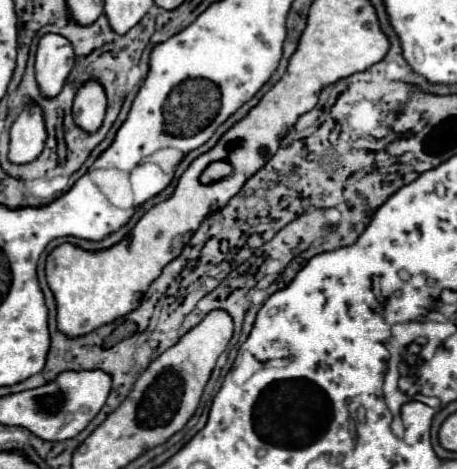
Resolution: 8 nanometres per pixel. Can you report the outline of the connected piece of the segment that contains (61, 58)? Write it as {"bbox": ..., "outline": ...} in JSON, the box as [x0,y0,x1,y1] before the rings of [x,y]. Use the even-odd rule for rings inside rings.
{"bbox":[36,33,74,99],"outline":[[[48,33],[40,39],[36,53],[36,81],[46,99],[54,99],[74,67],[74,51],[68,39]]]}

